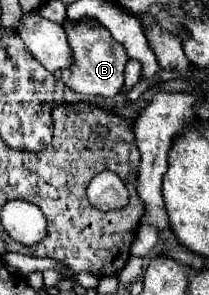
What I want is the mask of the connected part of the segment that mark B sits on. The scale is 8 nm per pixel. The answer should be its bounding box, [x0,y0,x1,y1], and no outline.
[61,20,129,98]

